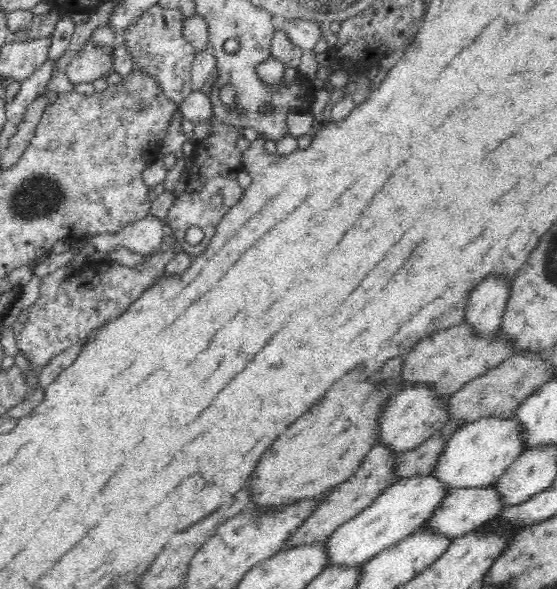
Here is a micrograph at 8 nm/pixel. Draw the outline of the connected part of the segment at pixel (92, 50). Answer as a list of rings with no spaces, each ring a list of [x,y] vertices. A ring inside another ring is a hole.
[[[91,42],[86,43],[68,62],[66,76],[74,85],[93,83],[112,68],[112,53],[110,48],[99,48]]]

